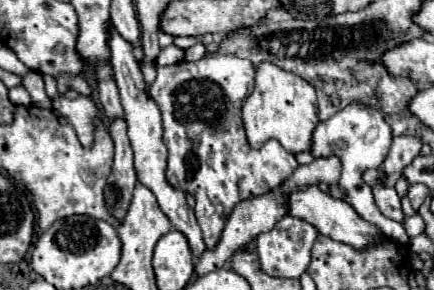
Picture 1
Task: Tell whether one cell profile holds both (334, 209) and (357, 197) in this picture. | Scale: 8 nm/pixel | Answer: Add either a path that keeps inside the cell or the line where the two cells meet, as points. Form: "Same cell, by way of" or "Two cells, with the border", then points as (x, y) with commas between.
Two cells, with the border (342, 199), (345, 203), (351, 205), (365, 221), (376, 225), (383, 232), (384, 236)

